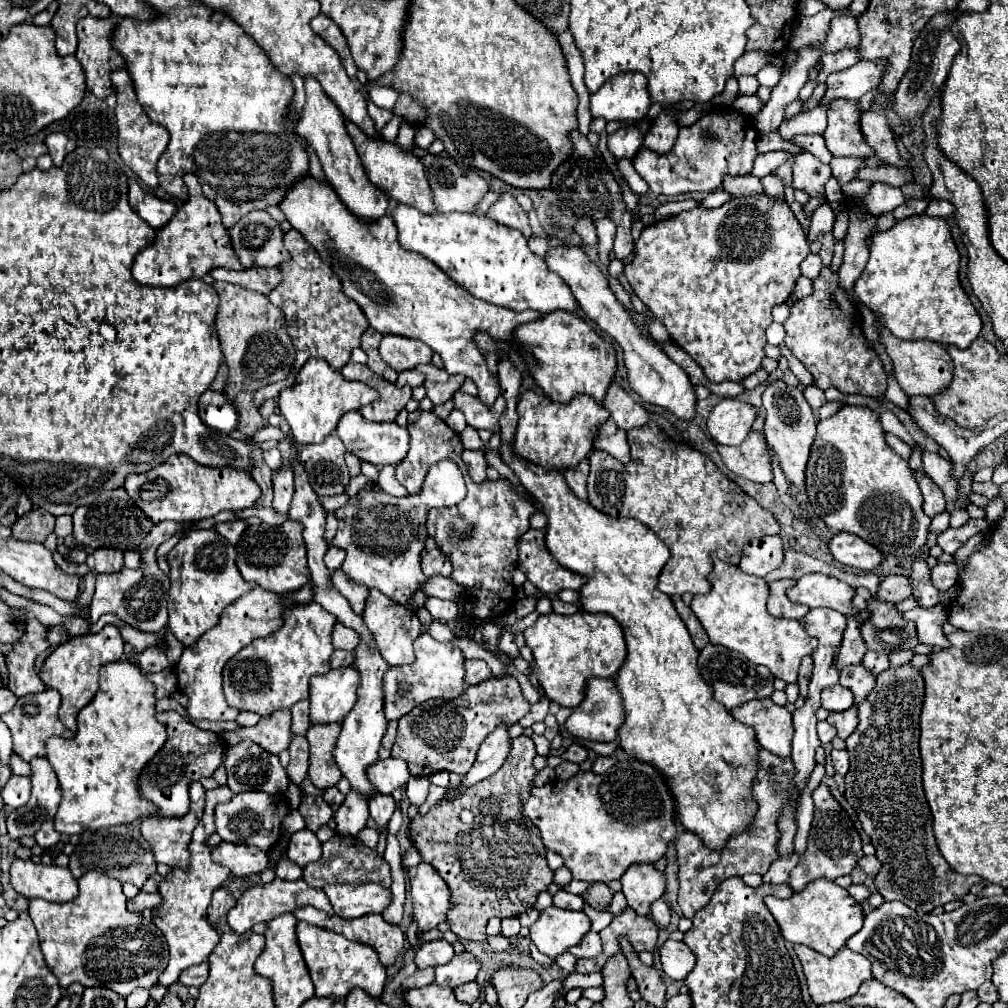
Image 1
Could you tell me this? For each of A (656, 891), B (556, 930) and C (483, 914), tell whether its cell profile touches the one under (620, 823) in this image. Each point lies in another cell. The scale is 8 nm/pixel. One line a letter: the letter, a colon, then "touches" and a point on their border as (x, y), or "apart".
A: touches (636, 863)
B: apart
C: touches (531, 821)

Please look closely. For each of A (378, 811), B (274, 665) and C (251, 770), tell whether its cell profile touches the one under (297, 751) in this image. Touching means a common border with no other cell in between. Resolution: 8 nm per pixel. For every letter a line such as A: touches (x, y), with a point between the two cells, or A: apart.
A: apart
B: apart
C: touches (287, 774)

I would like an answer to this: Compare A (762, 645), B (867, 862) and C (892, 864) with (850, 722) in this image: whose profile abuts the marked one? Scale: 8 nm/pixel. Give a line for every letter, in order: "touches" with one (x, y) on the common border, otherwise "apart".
A: apart
B: apart
C: touches (857, 725)

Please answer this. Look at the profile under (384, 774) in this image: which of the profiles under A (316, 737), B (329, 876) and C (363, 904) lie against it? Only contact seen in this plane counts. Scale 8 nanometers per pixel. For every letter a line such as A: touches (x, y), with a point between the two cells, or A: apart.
A: apart
B: apart
C: apart

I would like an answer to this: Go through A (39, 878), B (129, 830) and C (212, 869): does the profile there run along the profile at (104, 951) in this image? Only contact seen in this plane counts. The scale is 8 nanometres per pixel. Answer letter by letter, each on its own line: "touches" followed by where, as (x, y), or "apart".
A: touches (59, 902)
B: touches (101, 873)
C: touches (167, 946)

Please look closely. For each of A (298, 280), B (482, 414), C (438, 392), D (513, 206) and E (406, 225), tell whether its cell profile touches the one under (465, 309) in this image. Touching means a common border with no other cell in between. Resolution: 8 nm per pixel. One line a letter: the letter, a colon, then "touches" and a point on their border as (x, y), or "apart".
A: touches (334, 273)
B: touches (485, 403)
C: touches (454, 374)
D: apart
E: touches (452, 278)

